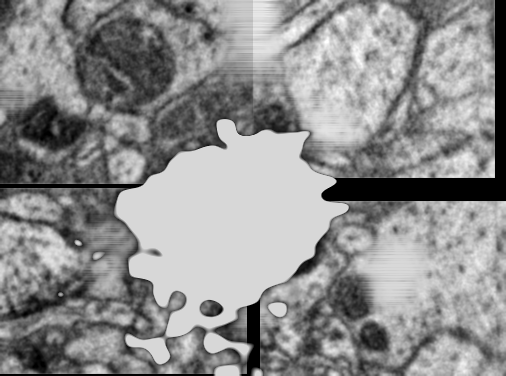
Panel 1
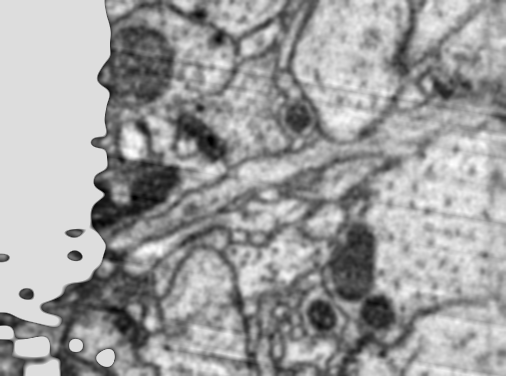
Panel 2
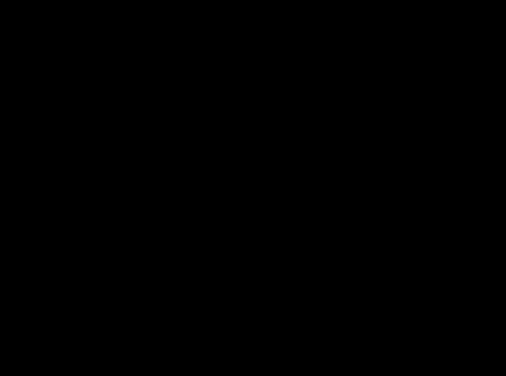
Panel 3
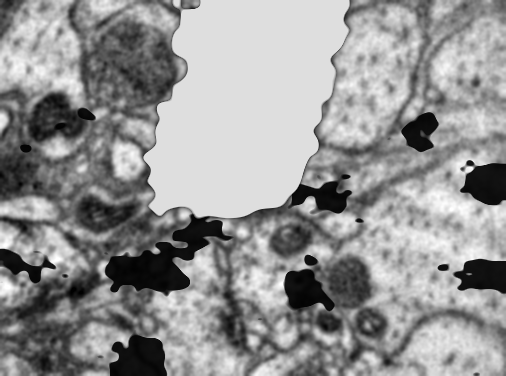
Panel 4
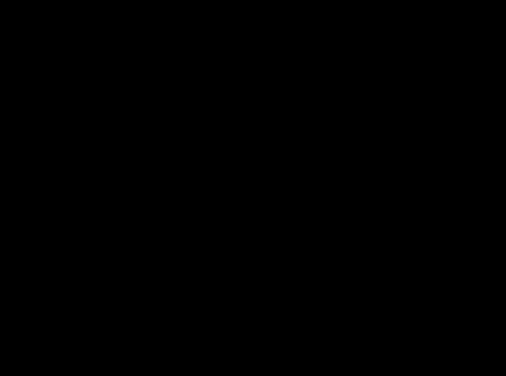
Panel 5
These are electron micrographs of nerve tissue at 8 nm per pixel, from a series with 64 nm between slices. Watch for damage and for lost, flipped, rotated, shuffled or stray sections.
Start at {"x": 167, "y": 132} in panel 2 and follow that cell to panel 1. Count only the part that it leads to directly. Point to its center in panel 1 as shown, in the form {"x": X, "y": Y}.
{"x": 132, "y": 127}

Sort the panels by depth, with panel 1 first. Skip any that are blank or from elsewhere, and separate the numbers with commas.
1, 4, 2

